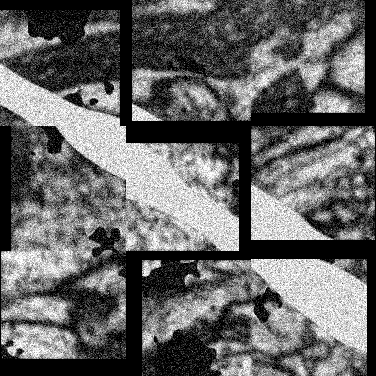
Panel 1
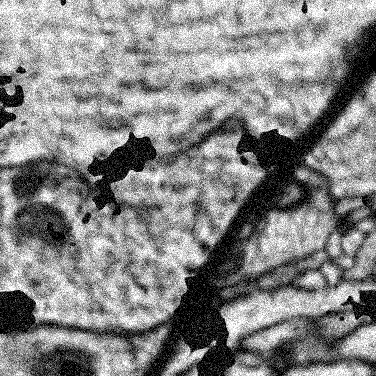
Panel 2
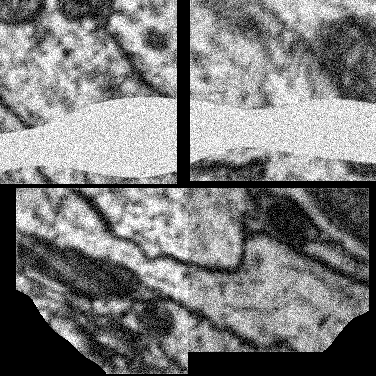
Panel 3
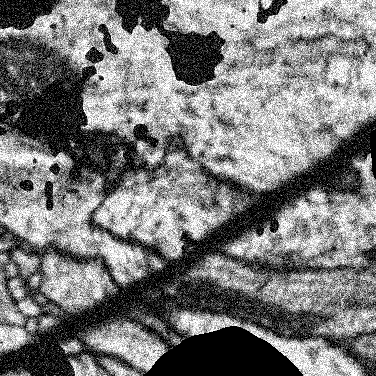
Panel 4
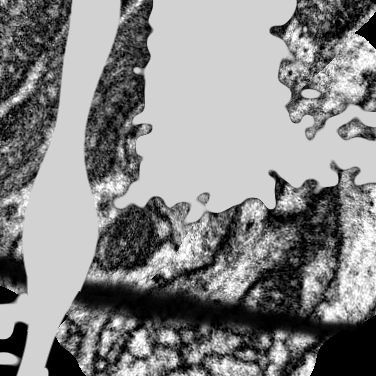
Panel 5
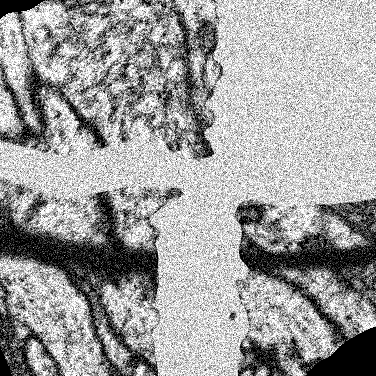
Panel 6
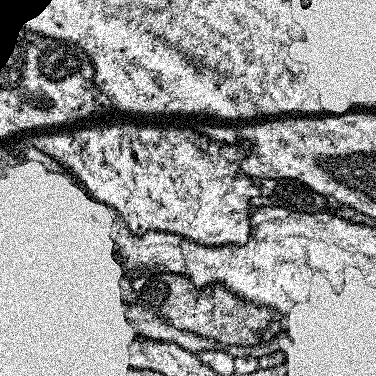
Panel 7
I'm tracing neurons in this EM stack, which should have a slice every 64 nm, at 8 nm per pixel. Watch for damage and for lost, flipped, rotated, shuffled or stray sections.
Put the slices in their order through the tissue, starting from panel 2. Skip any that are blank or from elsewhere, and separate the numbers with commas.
2, 4, 7, 3, 6, 1, 5

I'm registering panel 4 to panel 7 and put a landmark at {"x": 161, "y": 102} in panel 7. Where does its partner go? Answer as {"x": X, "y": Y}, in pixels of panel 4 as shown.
{"x": 285, "y": 145}

